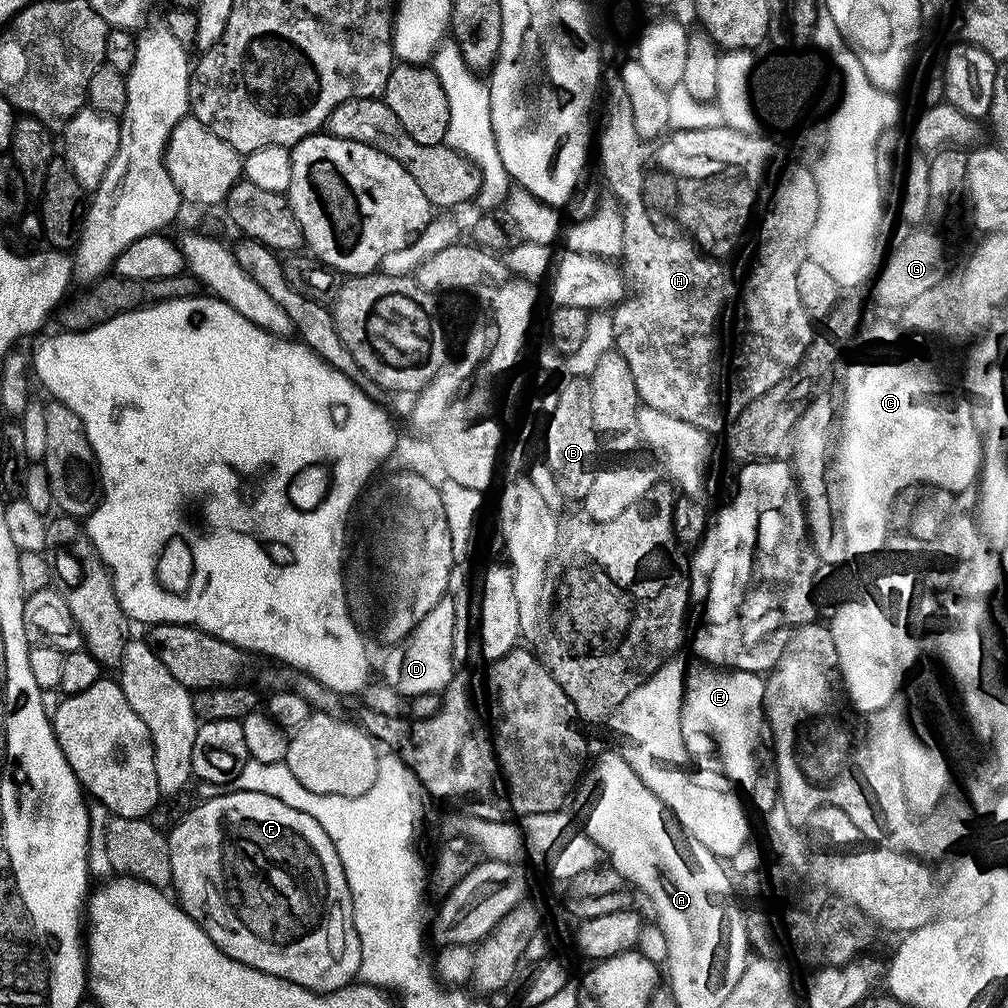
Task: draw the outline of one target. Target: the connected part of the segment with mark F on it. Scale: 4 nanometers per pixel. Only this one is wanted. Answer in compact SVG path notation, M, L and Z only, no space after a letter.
M228 790L225 796L216 796L213 800L208 800L205 804L200 804L197 808L192 808L176 824L173 832L167 833L168 845L172 851L172 882L175 899L178 901L184 913L230 958L250 966L254 970L262 970L271 976L282 978L286 982L294 982L311 992L337 992L348 987L357 979L360 963L362 962L362 950L354 930L352 921L352 895L348 890L346 876L342 870L342 862L336 853L336 847L322 826L310 818L302 810L294 810L294 806L286 806L276 796L271 796L265 792L237 792Z

